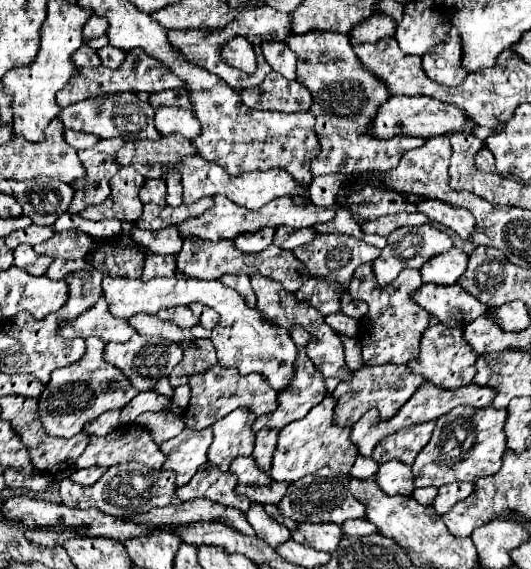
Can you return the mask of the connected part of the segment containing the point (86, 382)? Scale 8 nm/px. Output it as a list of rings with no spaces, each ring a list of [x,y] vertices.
[[[89,337],[85,343],[85,355],[77,363],[63,367],[61,371],[53,371],[51,381],[45,385],[45,391],[39,399],[39,417],[49,435],[69,439],[81,433],[87,421],[97,419],[97,415],[109,409],[123,409],[139,393],[117,367],[103,359],[103,339]]]

